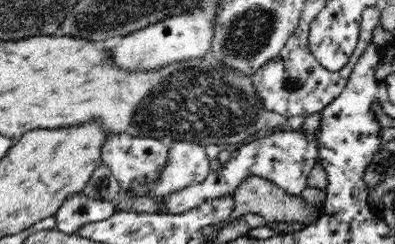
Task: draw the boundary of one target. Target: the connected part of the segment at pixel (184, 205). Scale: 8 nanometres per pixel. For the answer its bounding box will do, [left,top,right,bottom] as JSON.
[164,128,319,214]

